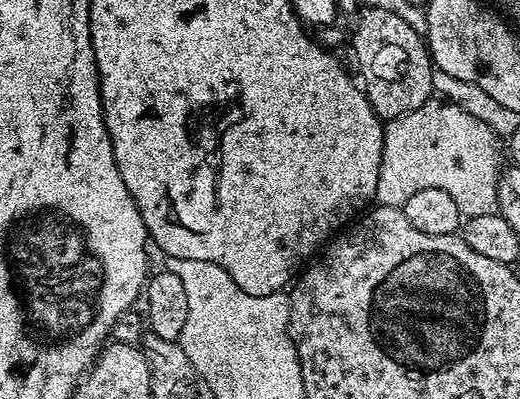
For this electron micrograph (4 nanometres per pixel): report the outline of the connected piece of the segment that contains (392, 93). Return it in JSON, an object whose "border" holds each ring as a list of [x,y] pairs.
{"border":[[[408,35],[408,37],[390,37],[392,41],[380,45],[382,47],[382,63],[380,65],[354,65],[357,76],[362,77],[361,82],[366,90],[367,99],[382,119],[392,120],[402,114],[422,107],[428,100],[433,98],[435,89],[433,87],[432,55],[428,51],[427,40],[422,35]]]}

